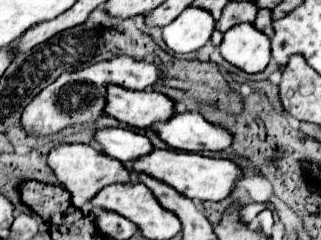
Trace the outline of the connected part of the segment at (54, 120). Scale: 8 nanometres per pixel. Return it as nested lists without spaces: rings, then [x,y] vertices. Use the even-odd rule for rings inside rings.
[[[116,56],[106,62],[92,64],[84,70],[76,70],[70,74],[62,74],[58,80],[54,80],[50,86],[46,86],[30,104],[24,108],[22,124],[28,134],[44,136],[54,134],[66,126],[72,124],[86,124],[94,118],[104,114],[104,88],[114,82],[128,90],[146,90],[154,88],[162,82],[162,74],[158,68],[146,60],[134,60],[130,56]]]

